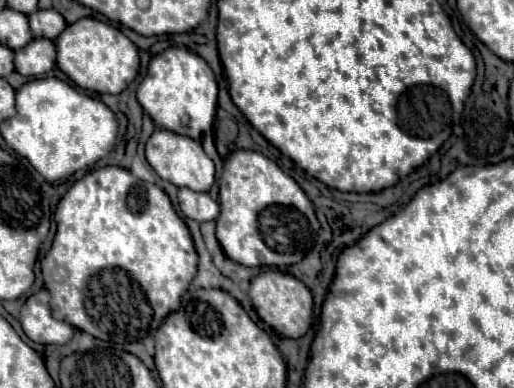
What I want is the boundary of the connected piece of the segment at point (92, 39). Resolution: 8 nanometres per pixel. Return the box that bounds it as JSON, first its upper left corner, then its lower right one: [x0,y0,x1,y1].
[55,18,139,94]

